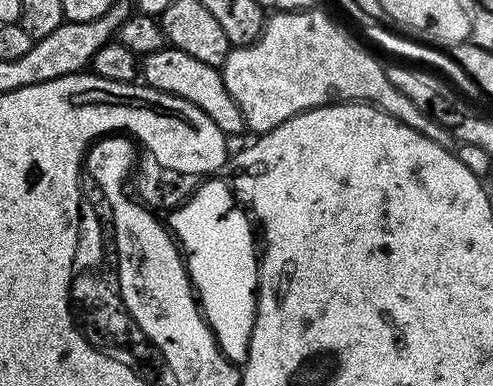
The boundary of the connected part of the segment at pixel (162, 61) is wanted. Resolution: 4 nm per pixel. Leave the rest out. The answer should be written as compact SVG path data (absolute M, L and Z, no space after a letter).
M165 46L143 57L142 80L149 88L198 106L198 110L202 110L202 114L206 114L206 118L210 118L210 122L214 122L214 126L218 126L225 137L233 138L245 131L242 110L238 110L238 102L234 102L234 98L230 98L230 90L226 90L223 71L214 66L206 66L206 62L198 62L198 58L186 54L186 50Z

